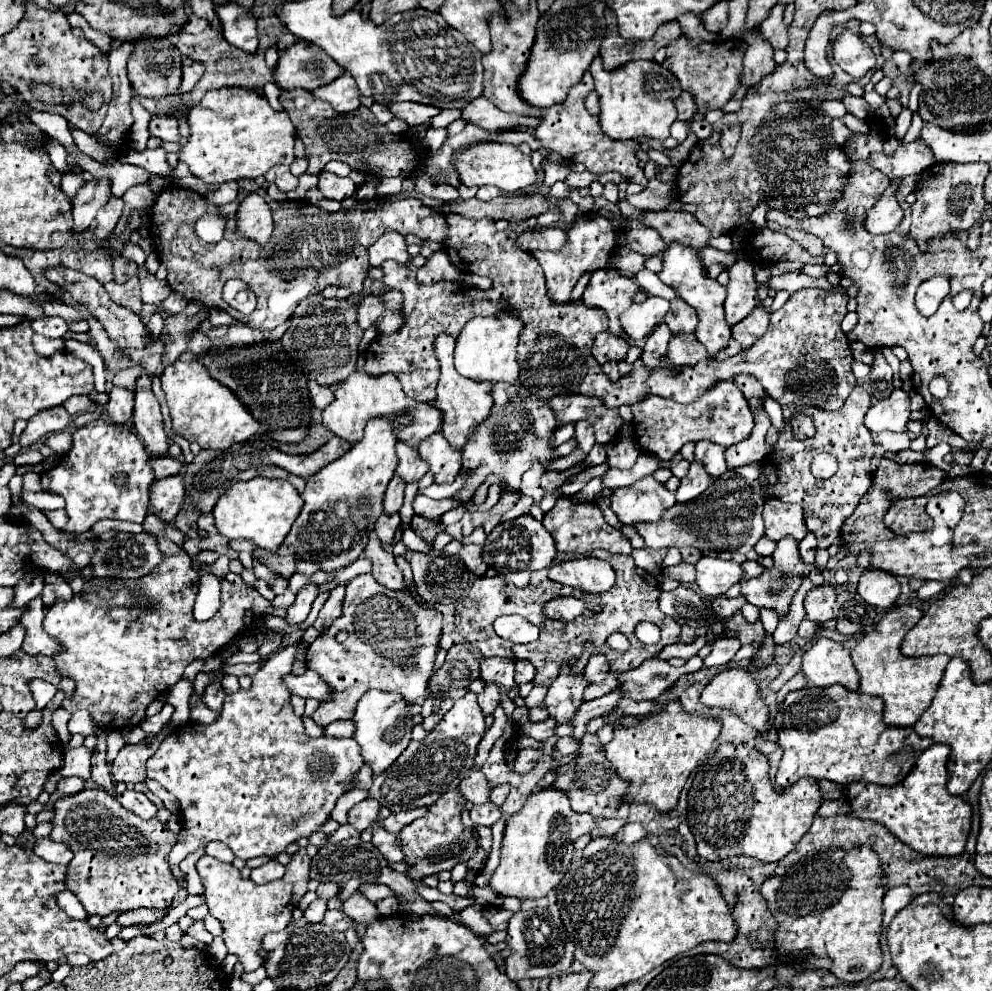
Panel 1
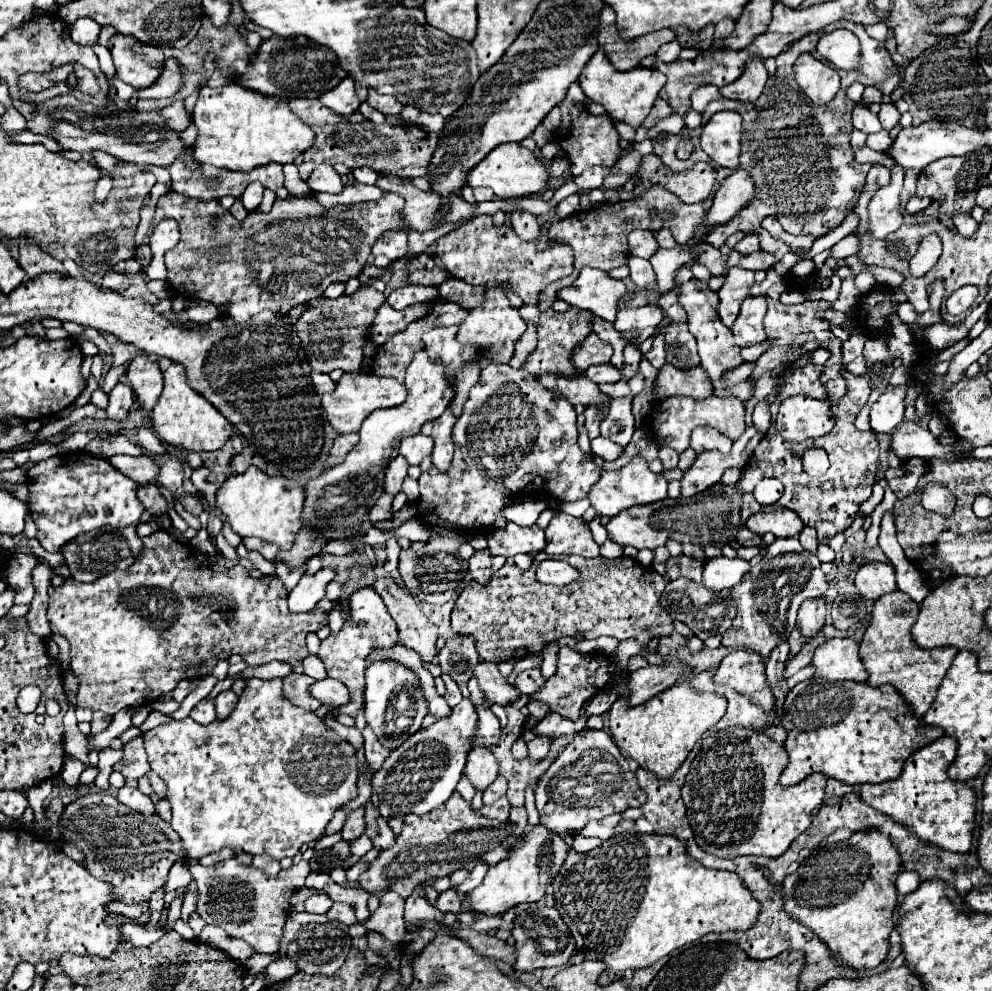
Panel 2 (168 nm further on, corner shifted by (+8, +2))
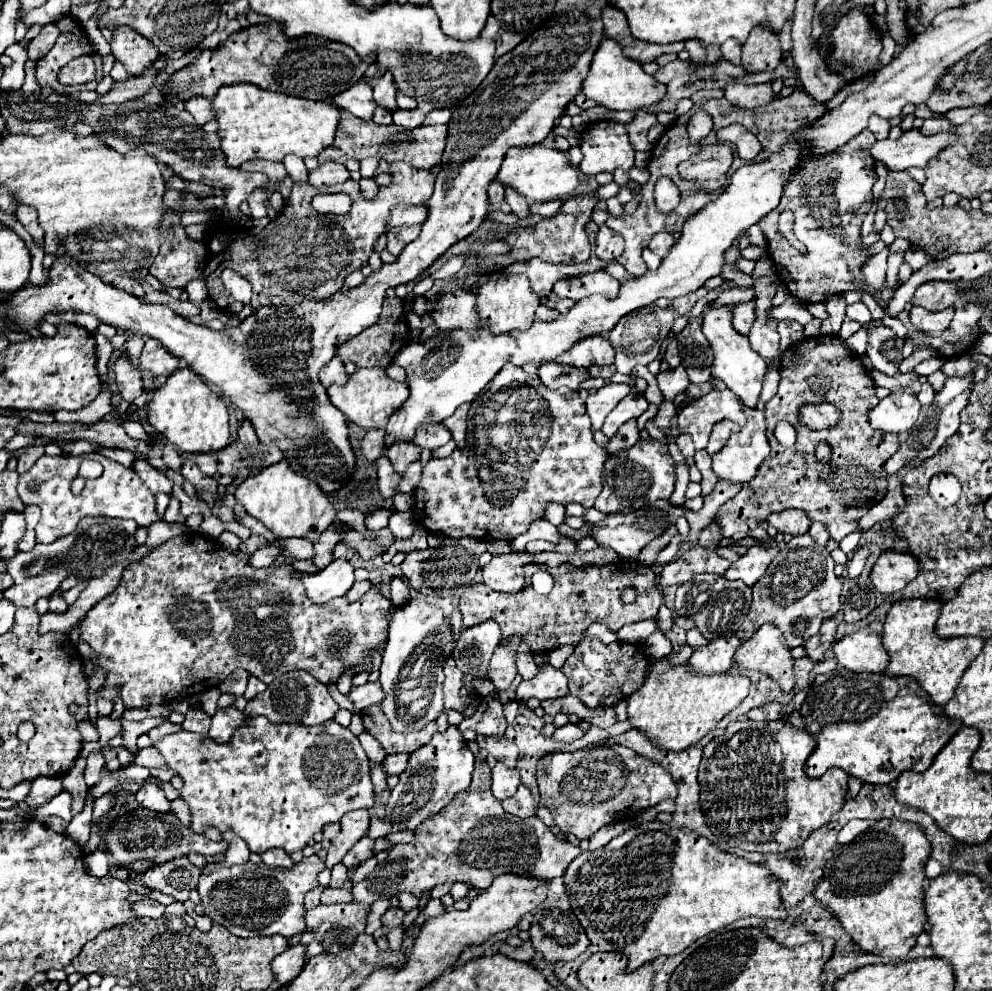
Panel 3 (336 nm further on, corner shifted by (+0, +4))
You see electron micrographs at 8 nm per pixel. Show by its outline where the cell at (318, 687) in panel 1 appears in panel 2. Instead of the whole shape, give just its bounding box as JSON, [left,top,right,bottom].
[312,679,350,707]

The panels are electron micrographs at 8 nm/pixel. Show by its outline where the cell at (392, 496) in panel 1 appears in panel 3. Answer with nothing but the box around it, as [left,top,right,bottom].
[386,441,422,475]

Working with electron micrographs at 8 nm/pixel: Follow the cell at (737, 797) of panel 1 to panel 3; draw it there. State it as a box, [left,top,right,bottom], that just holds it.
[698,719,848,853]

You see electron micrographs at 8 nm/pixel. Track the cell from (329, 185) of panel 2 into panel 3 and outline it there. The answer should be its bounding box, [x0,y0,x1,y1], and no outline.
[310,163,350,189]

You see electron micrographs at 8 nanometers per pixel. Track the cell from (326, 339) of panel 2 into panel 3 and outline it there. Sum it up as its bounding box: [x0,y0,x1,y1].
[336,297,410,367]

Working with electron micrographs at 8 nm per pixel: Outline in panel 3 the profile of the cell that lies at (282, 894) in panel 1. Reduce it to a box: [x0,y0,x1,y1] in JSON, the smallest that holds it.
[198,855,324,939]

